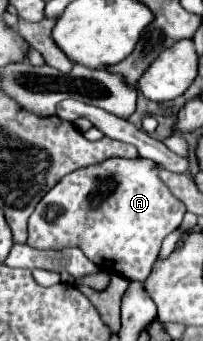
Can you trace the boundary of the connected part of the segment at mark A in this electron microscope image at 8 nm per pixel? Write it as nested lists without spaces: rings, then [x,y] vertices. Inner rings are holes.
[[[106,159],[106,161],[102,161],[102,163],[90,165],[90,167],[86,167],[86,169],[78,169],[78,171],[74,171],[74,173],[62,177],[62,179],[56,183],[56,187],[52,187],[52,189],[42,197],[42,201],[36,205],[36,211],[30,215],[30,221],[28,221],[28,245],[34,247],[34,249],[80,247],[80,249],[84,251],[84,255],[86,255],[94,265],[102,267],[102,271],[106,271],[106,273],[116,271],[118,275],[122,275],[122,277],[126,277],[126,279],[130,279],[130,281],[146,281],[146,277],[148,277],[150,271],[152,271],[152,265],[154,265],[156,259],[158,259],[158,253],[160,253],[160,247],[162,247],[164,237],[166,237],[168,233],[172,233],[172,231],[180,225],[184,213],[186,213],[186,207],[184,207],[182,203],[178,203],[178,199],[174,199],[174,197],[170,195],[170,191],[166,189],[166,185],[158,179],[154,161],[148,161],[148,159],[126,159],[126,161],[124,161],[124,159]]]

